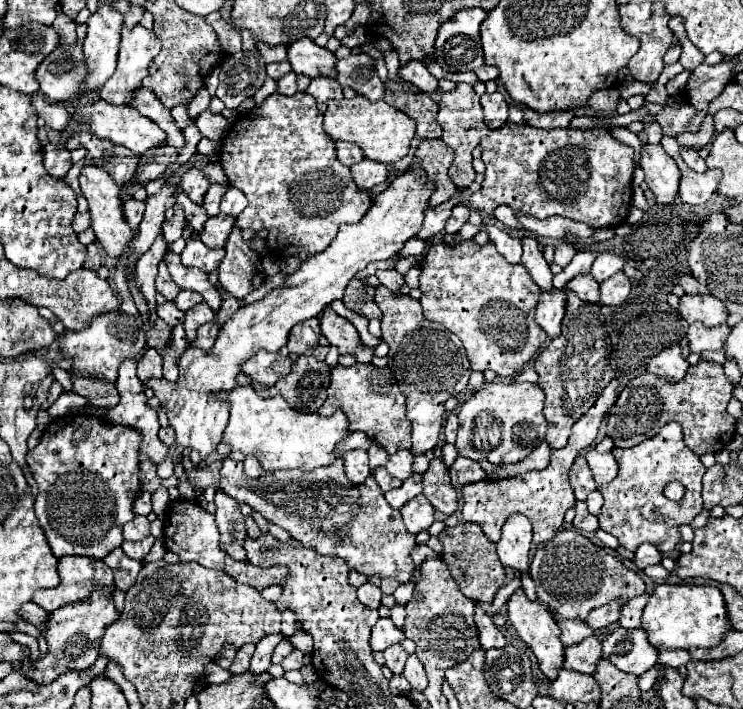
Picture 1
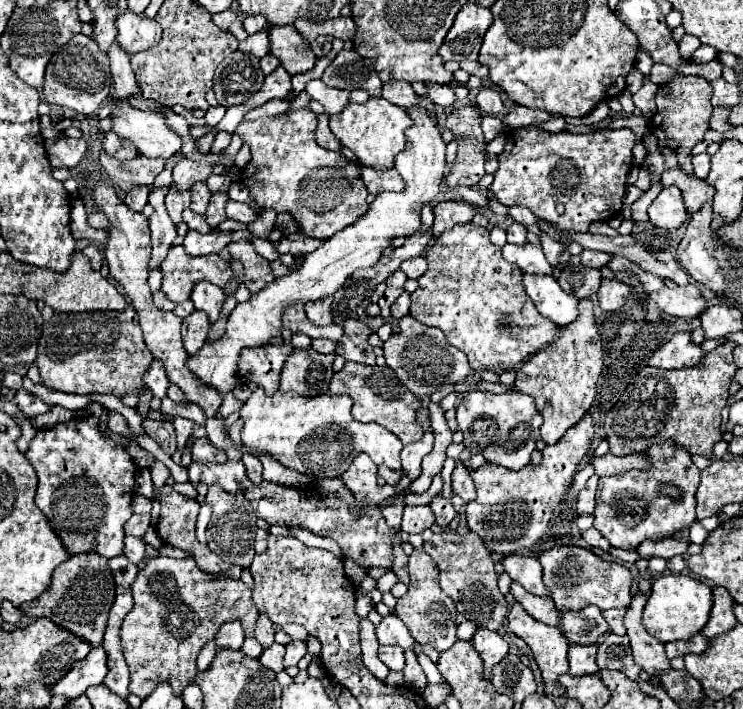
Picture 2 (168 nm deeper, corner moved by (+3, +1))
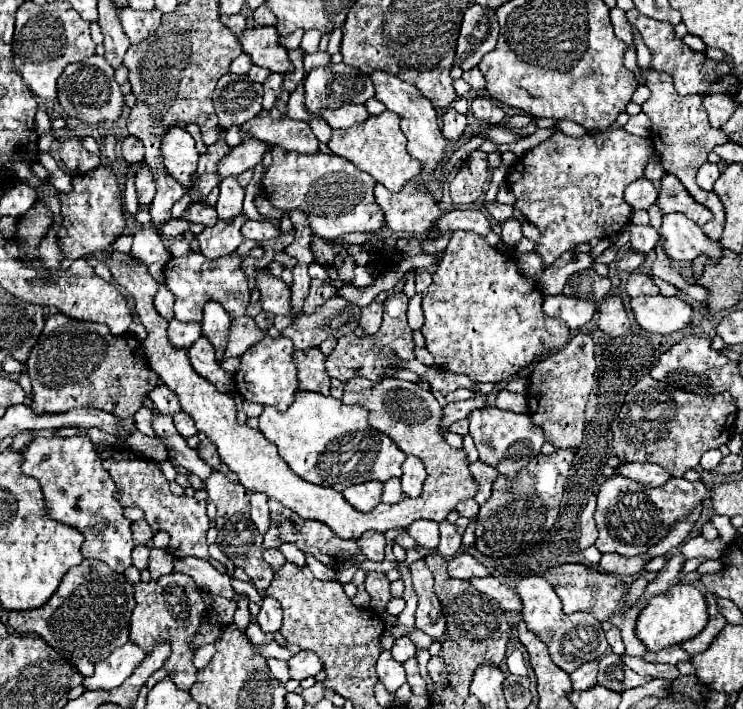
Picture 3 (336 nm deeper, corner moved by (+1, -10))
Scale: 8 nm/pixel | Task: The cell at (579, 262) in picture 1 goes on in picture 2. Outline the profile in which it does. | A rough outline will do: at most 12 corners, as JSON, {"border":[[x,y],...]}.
{"border":[[589,251],[581,253],[587,267],[601,269],[611,261],[611,253]]}

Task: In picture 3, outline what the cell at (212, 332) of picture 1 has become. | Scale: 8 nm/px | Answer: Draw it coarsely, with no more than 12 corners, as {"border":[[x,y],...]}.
{"border":[[251,316],[233,318],[225,358],[245,354],[265,334]]}

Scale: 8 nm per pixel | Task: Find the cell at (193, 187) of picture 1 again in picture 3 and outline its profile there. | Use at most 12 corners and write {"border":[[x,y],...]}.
{"border":[[193,204],[183,214],[189,222],[213,226],[215,206]]}

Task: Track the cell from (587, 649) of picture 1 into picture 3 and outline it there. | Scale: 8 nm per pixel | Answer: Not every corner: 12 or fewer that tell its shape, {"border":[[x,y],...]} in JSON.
{"border":[[597,662],[581,664],[571,674],[573,690],[597,684]]}

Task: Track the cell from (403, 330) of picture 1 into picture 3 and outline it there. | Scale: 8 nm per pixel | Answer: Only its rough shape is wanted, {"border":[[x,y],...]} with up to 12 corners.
{"border":[[419,458],[403,462],[401,482],[409,498],[421,494],[427,472]]}

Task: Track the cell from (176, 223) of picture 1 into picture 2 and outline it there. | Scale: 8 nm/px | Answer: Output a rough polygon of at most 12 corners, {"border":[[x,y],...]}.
{"border":[[175,189],[165,197],[167,213],[173,223],[181,221],[181,213],[189,207],[189,191]]}

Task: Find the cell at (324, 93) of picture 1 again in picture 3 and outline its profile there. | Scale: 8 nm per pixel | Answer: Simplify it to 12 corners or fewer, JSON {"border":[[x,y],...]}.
{"border":[[363,104],[323,108],[321,116],[331,128],[351,128],[369,114]]}

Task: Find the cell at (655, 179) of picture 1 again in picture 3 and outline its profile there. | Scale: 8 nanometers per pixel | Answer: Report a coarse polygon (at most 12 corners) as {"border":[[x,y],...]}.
{"border":[[679,212],[663,216],[659,238],[671,260],[719,260],[721,244]]}

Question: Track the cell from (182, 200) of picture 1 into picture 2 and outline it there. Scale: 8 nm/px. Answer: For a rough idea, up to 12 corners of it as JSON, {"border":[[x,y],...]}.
{"border":[[191,209],[183,211],[183,221],[189,229],[207,233],[211,227],[205,217],[193,213]]}

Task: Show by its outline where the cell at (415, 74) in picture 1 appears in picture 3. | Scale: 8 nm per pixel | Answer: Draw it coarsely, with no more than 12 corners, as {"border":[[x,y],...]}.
{"border":[[455,108],[443,112],[443,136],[457,140],[467,126],[467,118]]}

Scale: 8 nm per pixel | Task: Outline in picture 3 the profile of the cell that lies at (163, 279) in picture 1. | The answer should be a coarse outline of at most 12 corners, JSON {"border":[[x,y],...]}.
{"border":[[241,256],[171,258],[175,318],[201,322],[217,300],[231,318],[249,306]]}

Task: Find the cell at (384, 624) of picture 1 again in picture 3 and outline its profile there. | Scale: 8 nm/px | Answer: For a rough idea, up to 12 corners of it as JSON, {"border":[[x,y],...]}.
{"border":[[397,638],[391,654],[397,662],[415,656],[415,644],[409,638]]}

